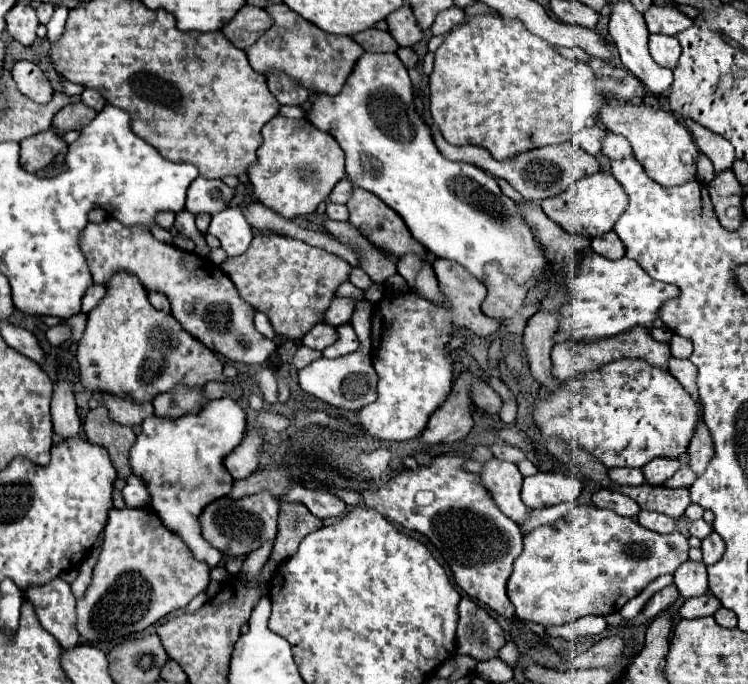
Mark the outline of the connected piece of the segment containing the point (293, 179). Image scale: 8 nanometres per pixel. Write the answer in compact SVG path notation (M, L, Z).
M274 116L262 128L264 144L258 148L258 160L248 170L254 196L284 218L310 214L324 202L330 190L346 176L344 152L338 142L312 126L306 118L292 120Z

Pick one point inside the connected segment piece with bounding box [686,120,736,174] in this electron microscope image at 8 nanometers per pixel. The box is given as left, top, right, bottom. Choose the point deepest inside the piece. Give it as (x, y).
(719, 150)

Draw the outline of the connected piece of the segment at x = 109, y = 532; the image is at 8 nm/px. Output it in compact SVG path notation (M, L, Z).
M122 508L110 510L110 518L104 530L104 540L100 546L100 558L94 568L92 584L88 586L86 594L78 598L76 612L78 612L78 632L82 640L96 642L96 640L122 640L134 632L140 632L160 618L170 614L172 610L184 608L192 598L206 590L210 582L210 566L200 562L192 556L190 548L184 540L170 532L158 514L150 508Z

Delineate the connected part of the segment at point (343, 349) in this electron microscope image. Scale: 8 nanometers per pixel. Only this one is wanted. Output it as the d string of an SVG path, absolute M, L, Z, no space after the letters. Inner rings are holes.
M350 323L339 326L337 332L338 336L340 336L338 342L332 344L332 346L328 346L328 348L322 352L326 358L344 356L344 354L348 354L348 352L358 350L358 346L360 346L358 336L356 336L356 332L354 332L354 328L352 328Z

